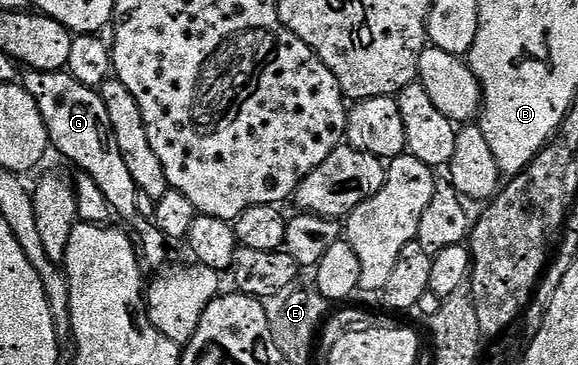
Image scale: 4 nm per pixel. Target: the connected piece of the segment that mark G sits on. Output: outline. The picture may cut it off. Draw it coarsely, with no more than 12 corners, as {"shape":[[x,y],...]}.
{"shape":[[66,70],[21,84],[48,143],[93,178],[114,215],[161,267],[167,239],[139,190],[98,91]]}

